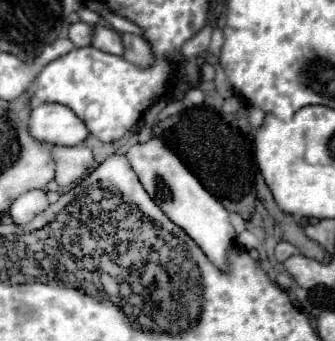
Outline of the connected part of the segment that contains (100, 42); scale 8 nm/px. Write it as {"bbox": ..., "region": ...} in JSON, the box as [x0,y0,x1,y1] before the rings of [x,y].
{"bbox":[92,25,124,55],"region":[[[96,25],[92,45],[96,49],[112,53],[112,55],[124,55],[124,43],[120,43],[120,33],[114,31],[114,29],[110,29],[110,27]]]}

